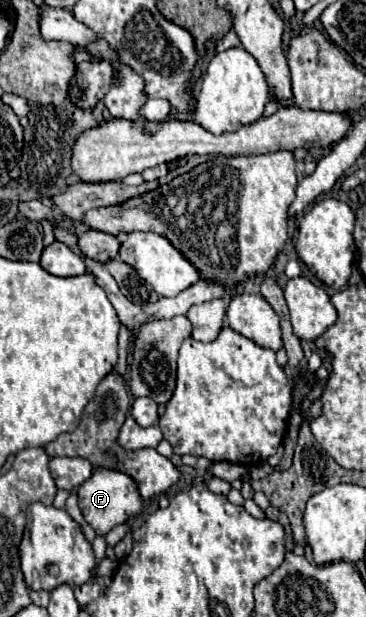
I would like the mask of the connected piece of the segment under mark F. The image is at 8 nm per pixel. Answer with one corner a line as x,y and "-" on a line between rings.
98,469
88,481
84,481
84,485
78,487
78,507
84,519
94,527
96,535
106,537
112,527
124,523
130,515
140,513
142,499
136,489
136,483
128,475
108,469

